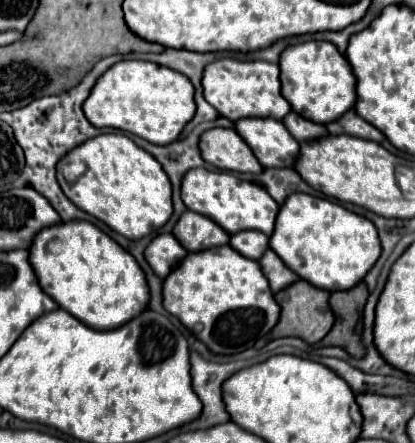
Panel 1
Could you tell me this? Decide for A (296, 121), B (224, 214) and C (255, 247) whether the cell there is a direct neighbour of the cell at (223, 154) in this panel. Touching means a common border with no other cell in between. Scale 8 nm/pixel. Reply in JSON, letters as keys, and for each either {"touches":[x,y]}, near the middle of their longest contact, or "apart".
{"A":"apart","B":{"touches":[224,171]},"C":"apart"}

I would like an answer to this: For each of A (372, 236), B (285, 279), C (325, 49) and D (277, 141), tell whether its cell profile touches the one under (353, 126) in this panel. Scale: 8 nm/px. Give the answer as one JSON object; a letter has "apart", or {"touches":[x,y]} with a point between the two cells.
{"A":"apart","B":"apart","C":{"touches":[339,116]},"D":"apart"}

